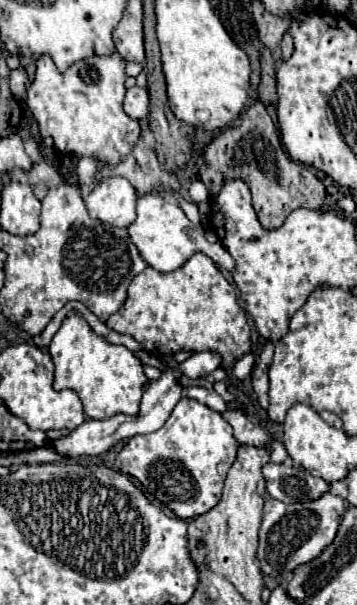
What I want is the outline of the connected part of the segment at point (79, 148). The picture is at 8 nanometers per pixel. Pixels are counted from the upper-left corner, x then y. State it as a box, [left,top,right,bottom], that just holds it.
[28,53,140,167]

